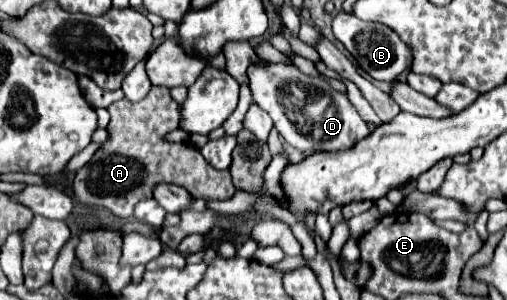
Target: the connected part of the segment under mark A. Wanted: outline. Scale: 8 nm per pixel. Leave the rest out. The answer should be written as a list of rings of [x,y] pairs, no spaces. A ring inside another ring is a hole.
[[[151,86],[143,100],[129,102],[123,98],[107,110],[111,114],[111,122],[107,126],[111,138],[73,180],[73,192],[81,204],[103,206],[119,218],[131,218],[135,204],[151,198],[151,190],[159,182],[183,186],[195,198],[229,200],[235,194],[229,170],[215,170],[191,144],[169,144],[163,140],[165,134],[175,130],[179,124],[179,104],[171,98],[165,86]]]

